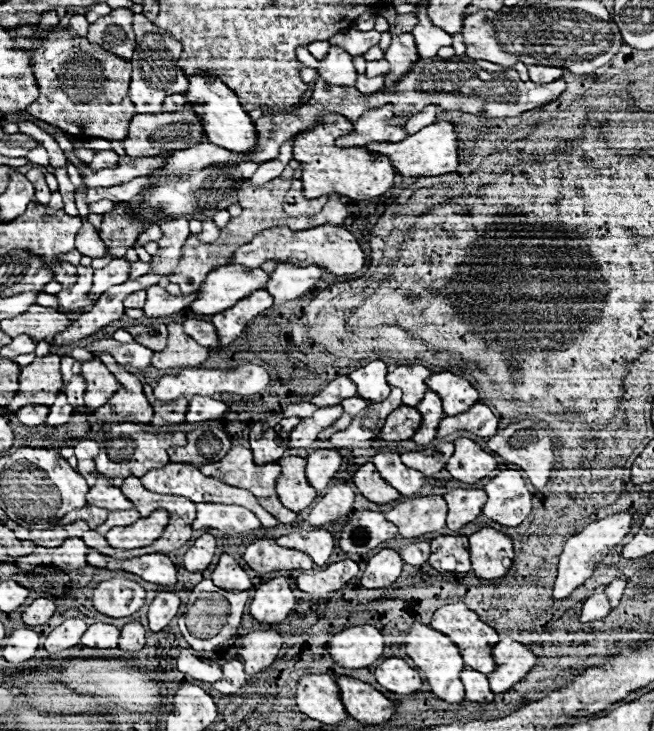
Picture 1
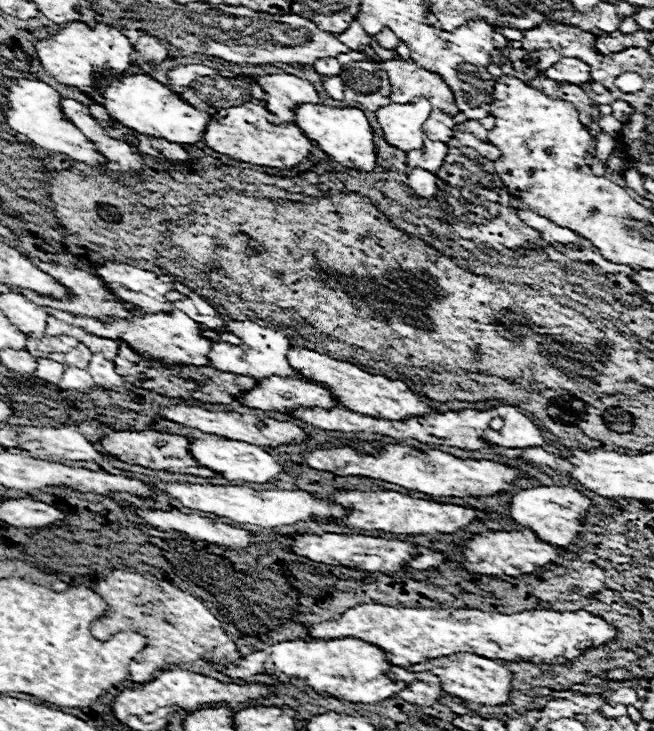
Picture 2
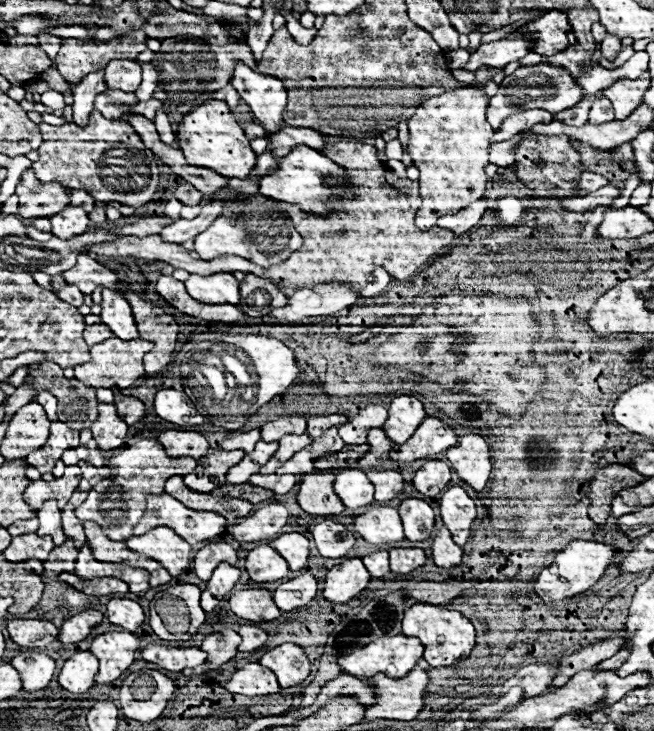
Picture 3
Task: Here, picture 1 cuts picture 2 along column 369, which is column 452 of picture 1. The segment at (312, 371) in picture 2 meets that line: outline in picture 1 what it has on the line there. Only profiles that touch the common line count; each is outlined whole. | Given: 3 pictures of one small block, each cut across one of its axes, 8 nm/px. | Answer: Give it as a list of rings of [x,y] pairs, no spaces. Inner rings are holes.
[[[452,372],[432,374],[426,380],[426,384],[430,390],[434,390],[434,392],[438,392],[438,396],[442,396],[446,416],[466,412],[466,408],[470,408],[470,404],[478,402],[476,388],[466,378],[456,376]]]

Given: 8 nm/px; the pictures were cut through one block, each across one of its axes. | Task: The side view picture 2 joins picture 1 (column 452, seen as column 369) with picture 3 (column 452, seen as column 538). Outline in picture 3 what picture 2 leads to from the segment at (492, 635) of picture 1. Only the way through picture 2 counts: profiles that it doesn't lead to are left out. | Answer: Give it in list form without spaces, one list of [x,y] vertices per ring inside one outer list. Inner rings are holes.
[[[414,604],[410,610],[406,610],[402,620],[402,634],[420,638],[420,642],[424,644],[424,660],[434,668],[452,666],[454,662],[466,658],[470,650],[476,646],[476,632],[468,618],[464,618],[456,610],[432,604]]]

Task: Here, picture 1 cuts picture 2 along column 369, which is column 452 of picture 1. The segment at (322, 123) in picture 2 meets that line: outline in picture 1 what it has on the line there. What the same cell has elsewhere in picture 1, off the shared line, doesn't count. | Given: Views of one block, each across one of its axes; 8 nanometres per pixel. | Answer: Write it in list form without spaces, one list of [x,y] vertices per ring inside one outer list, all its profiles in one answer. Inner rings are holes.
[[[448,120],[428,124],[426,128],[422,128],[416,134],[410,134],[402,142],[368,144],[366,148],[374,154],[390,156],[396,172],[400,172],[402,176],[442,176],[458,168],[458,130],[456,130],[456,124]]]

